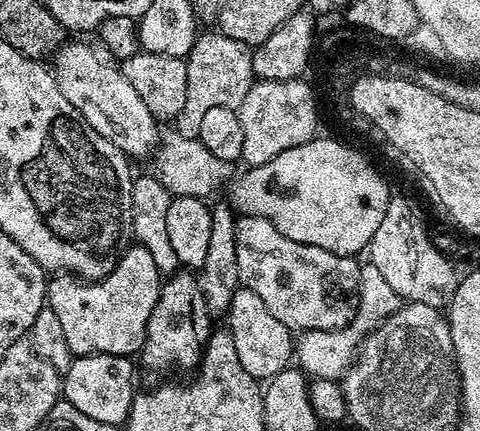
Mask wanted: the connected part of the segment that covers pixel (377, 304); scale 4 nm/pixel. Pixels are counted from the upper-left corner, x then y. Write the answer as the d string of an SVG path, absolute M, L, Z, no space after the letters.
M368 262L361 264L361 275L357 278L355 293L355 311L349 325L339 328L336 332L327 330L311 330L300 333L295 340L295 364L305 373L306 377L314 380L340 381L346 370L353 365L358 348L362 341L370 336L377 327L391 314L395 314L403 301L391 290L389 283L383 279L383 274L375 270Z

